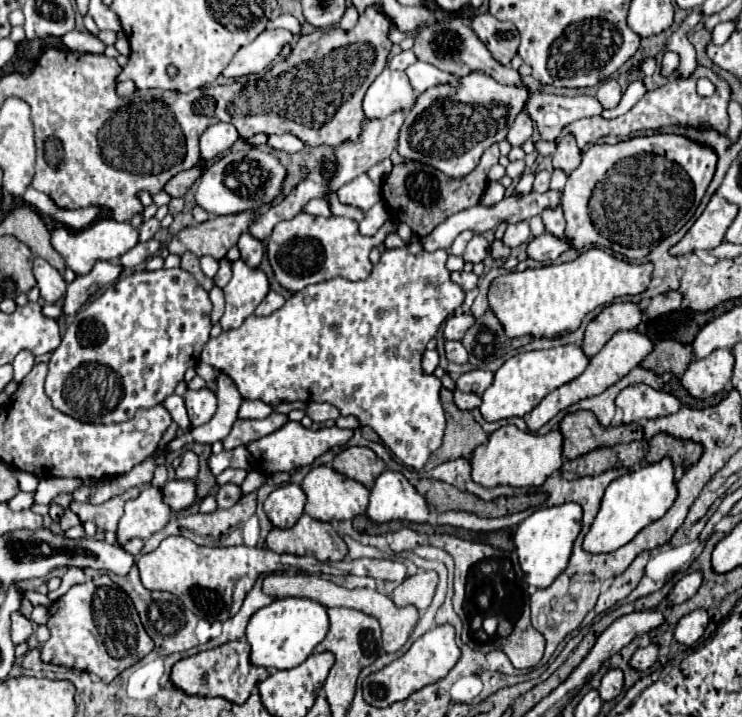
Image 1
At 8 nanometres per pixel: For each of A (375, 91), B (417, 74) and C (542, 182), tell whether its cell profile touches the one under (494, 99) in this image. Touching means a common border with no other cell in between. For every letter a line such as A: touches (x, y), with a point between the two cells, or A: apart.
A: touches (412, 104)
B: touches (434, 86)
C: apart

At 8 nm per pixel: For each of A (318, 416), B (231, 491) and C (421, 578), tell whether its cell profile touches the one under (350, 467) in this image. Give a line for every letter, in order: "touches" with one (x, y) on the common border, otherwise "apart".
A: apart
B: apart
C: apart

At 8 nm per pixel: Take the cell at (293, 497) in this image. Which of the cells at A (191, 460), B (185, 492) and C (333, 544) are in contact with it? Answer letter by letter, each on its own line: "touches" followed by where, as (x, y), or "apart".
A: apart
B: apart
C: touches (289, 527)

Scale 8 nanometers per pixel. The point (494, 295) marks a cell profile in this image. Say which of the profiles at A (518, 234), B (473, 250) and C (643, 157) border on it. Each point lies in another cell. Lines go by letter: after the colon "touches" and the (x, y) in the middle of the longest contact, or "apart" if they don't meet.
A: apart
B: apart
C: touches (598, 247)

